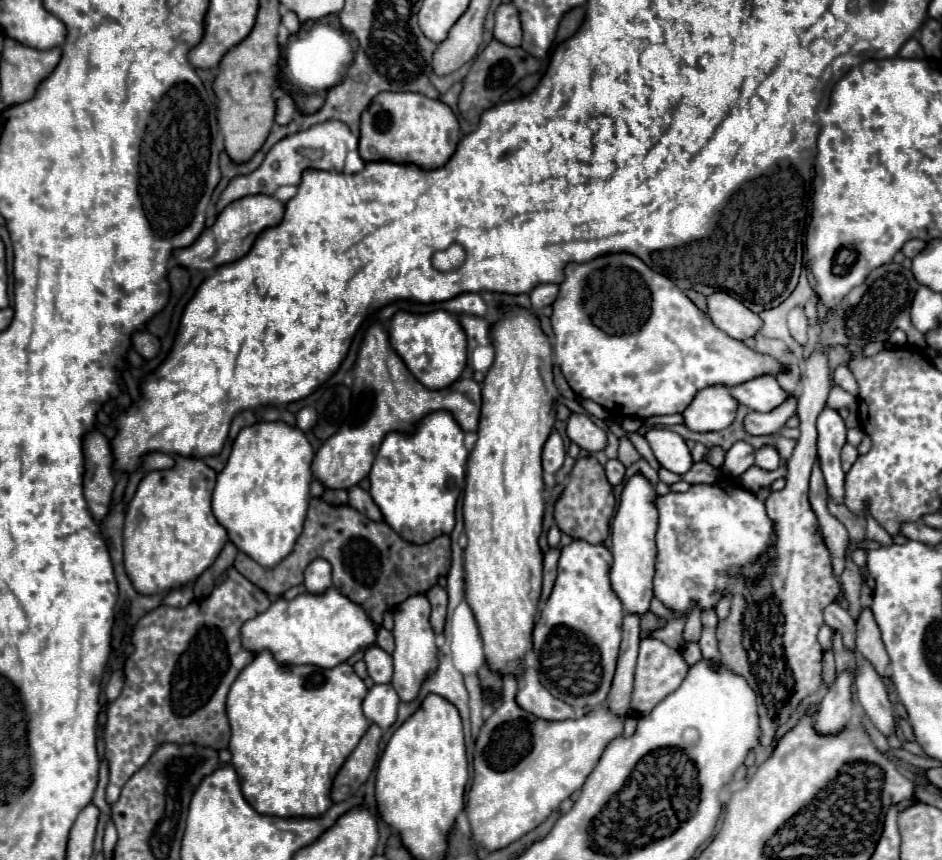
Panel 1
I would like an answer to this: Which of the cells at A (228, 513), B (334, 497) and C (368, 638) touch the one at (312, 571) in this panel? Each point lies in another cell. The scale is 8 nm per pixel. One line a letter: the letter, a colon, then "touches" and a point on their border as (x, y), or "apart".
A: apart
B: apart
C: touches (318, 593)

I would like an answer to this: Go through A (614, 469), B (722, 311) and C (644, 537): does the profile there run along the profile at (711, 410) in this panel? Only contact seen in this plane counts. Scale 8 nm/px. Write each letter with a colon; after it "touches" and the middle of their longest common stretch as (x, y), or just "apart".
A: apart
B: apart
C: apart

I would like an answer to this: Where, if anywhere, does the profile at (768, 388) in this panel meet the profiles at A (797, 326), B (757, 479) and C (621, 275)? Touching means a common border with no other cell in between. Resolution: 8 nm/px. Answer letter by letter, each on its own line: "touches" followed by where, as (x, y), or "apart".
A: apart
B: apart
C: touches (751, 379)

